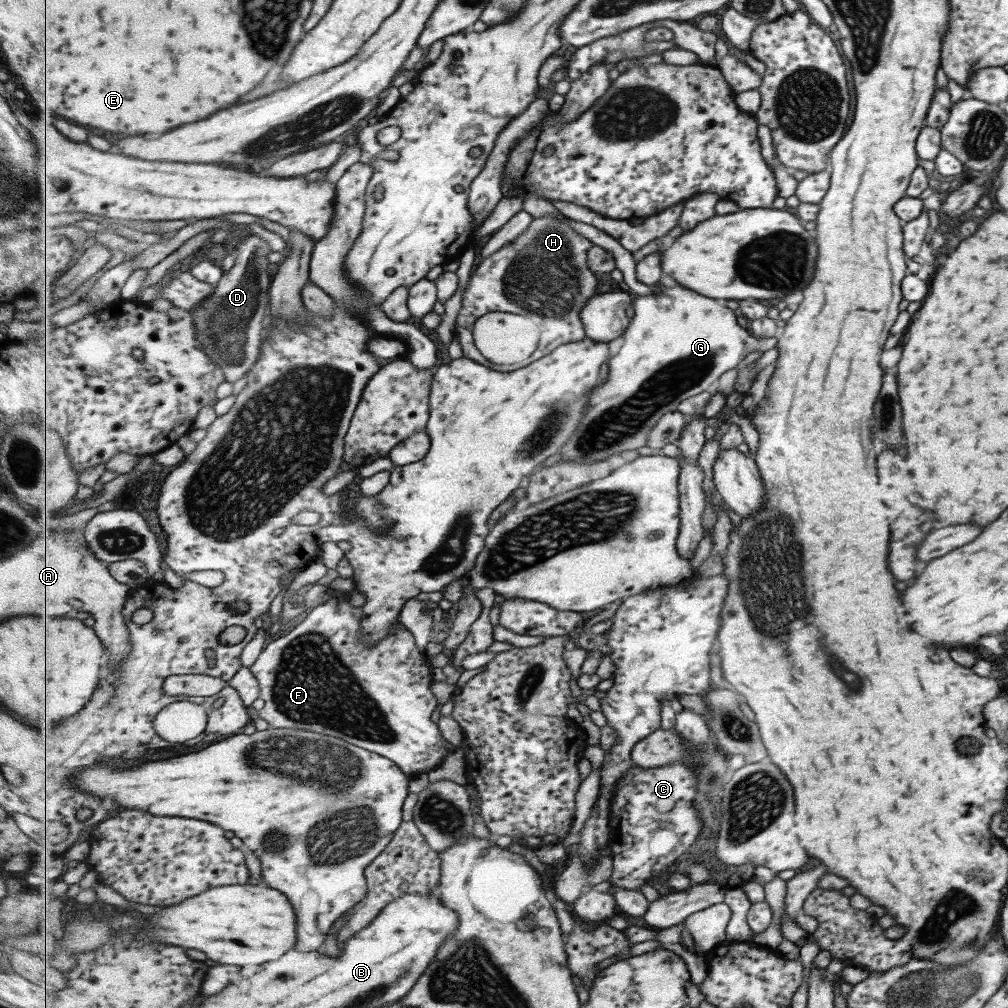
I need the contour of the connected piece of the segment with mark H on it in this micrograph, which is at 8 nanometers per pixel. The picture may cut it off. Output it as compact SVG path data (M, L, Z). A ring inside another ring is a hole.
M546 214L533 217L521 236L482 259L472 270L454 326L454 335L464 357L493 370L509 372L547 357L559 346L585 340L585 324L580 314L596 295L599 284L588 265L588 253L594 245L591 239L575 232L568 220ZM495 311L522 314L536 320L542 334L539 347L532 356L517 364L503 365L490 362L478 350L474 341L475 323L481 316Z

